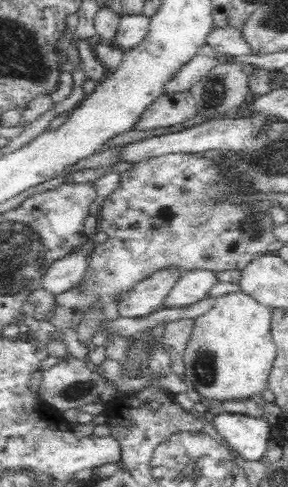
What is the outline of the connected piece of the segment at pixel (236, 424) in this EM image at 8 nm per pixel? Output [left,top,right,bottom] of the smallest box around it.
[213,412,272,461]

